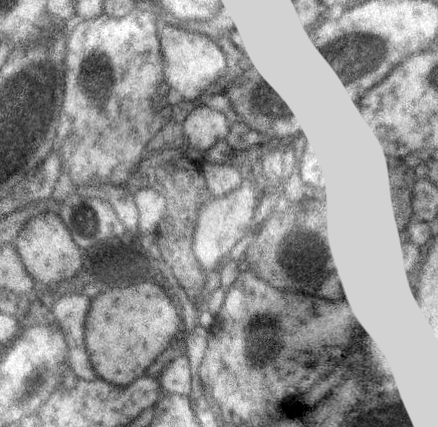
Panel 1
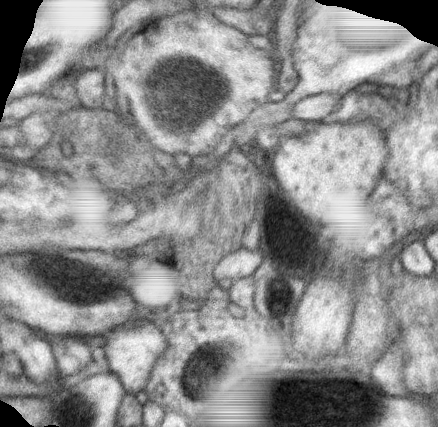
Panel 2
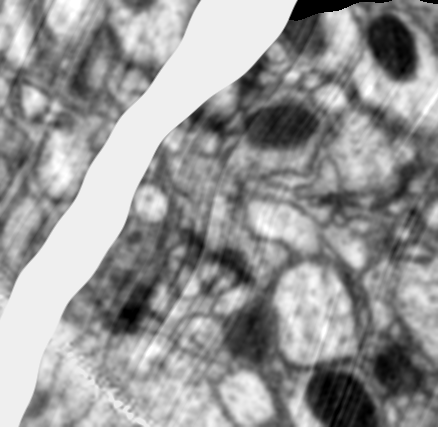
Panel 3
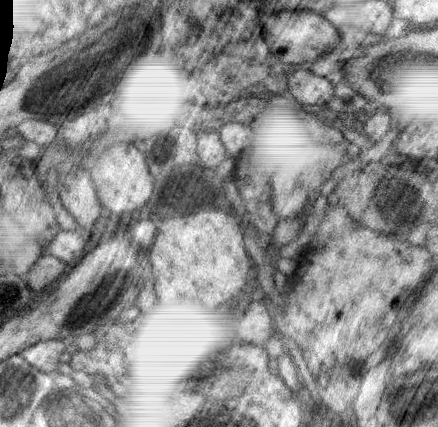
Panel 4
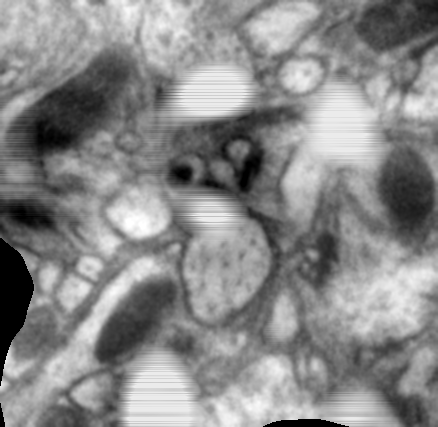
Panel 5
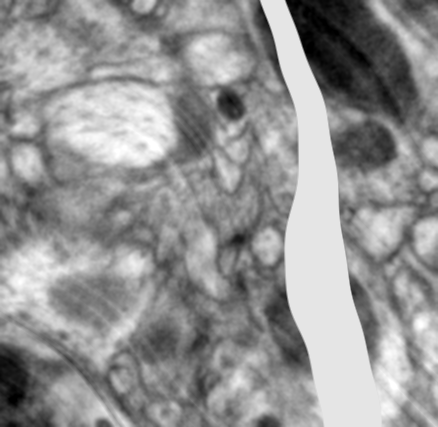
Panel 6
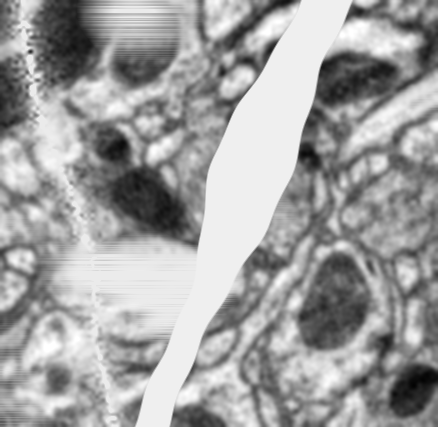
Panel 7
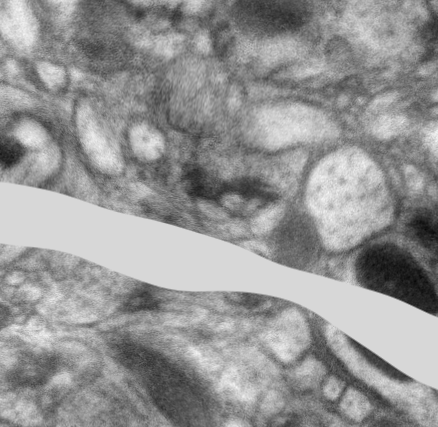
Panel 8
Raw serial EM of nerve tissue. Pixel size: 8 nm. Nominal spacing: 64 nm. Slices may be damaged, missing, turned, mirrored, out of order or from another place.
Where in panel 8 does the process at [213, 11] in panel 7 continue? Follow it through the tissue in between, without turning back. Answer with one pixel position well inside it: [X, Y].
[100, 143]

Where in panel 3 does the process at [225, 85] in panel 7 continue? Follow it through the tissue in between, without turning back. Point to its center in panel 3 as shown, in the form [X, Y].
[150, 202]

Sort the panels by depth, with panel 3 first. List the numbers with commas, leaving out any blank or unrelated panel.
3, 8, 5, 4, 1, 6, 2, 7

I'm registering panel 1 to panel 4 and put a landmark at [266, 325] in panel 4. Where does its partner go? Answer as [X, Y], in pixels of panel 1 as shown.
[189, 376]

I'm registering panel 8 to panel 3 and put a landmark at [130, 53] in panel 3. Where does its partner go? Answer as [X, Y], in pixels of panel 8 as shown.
[137, 5]

